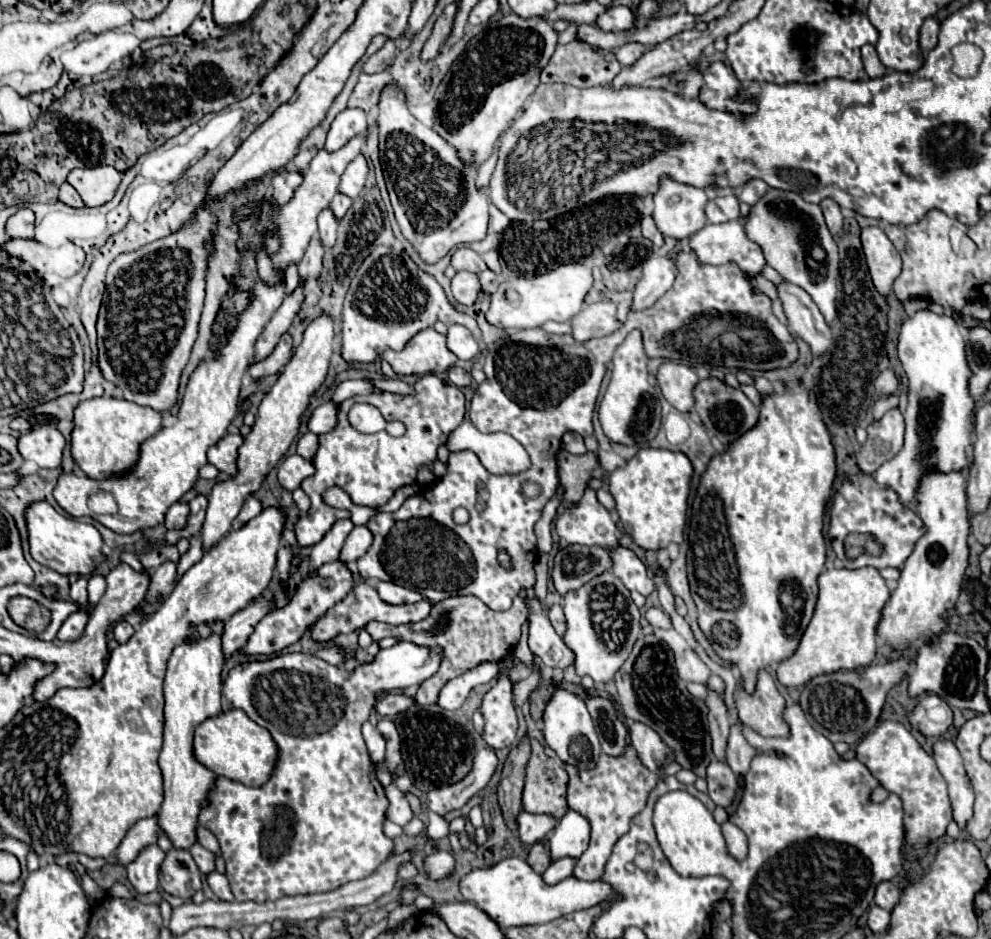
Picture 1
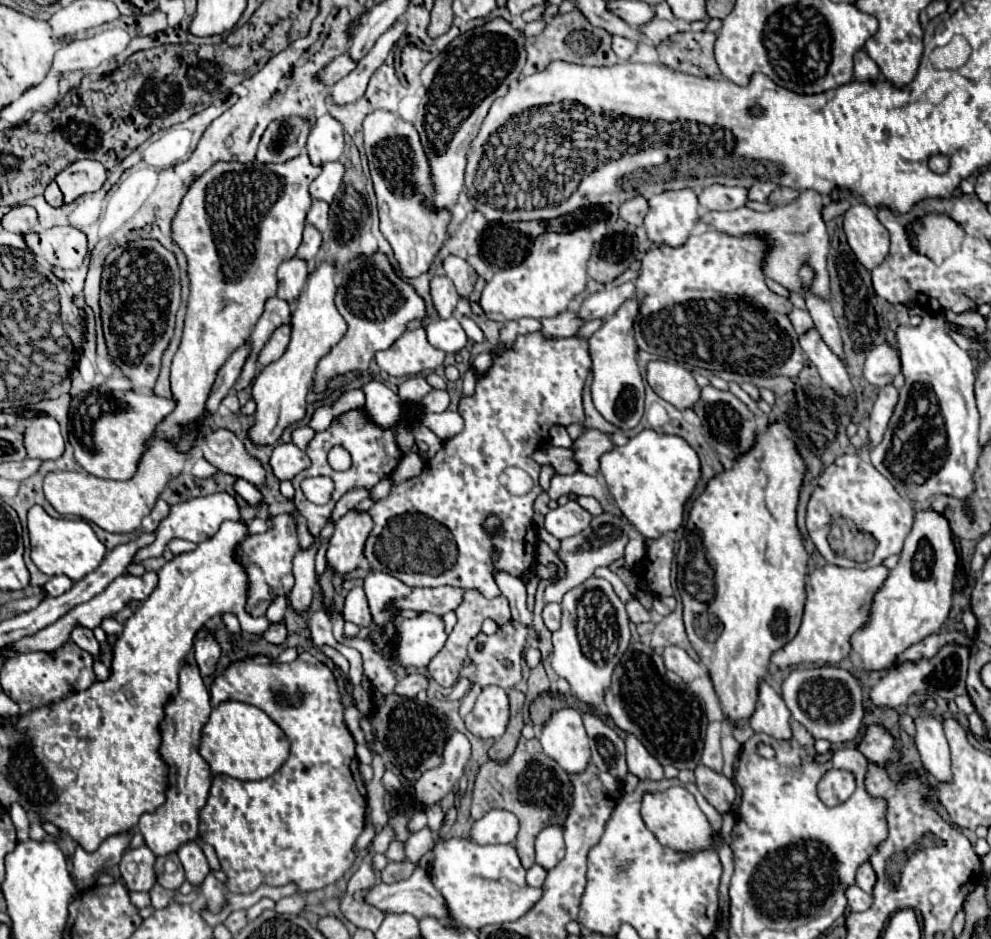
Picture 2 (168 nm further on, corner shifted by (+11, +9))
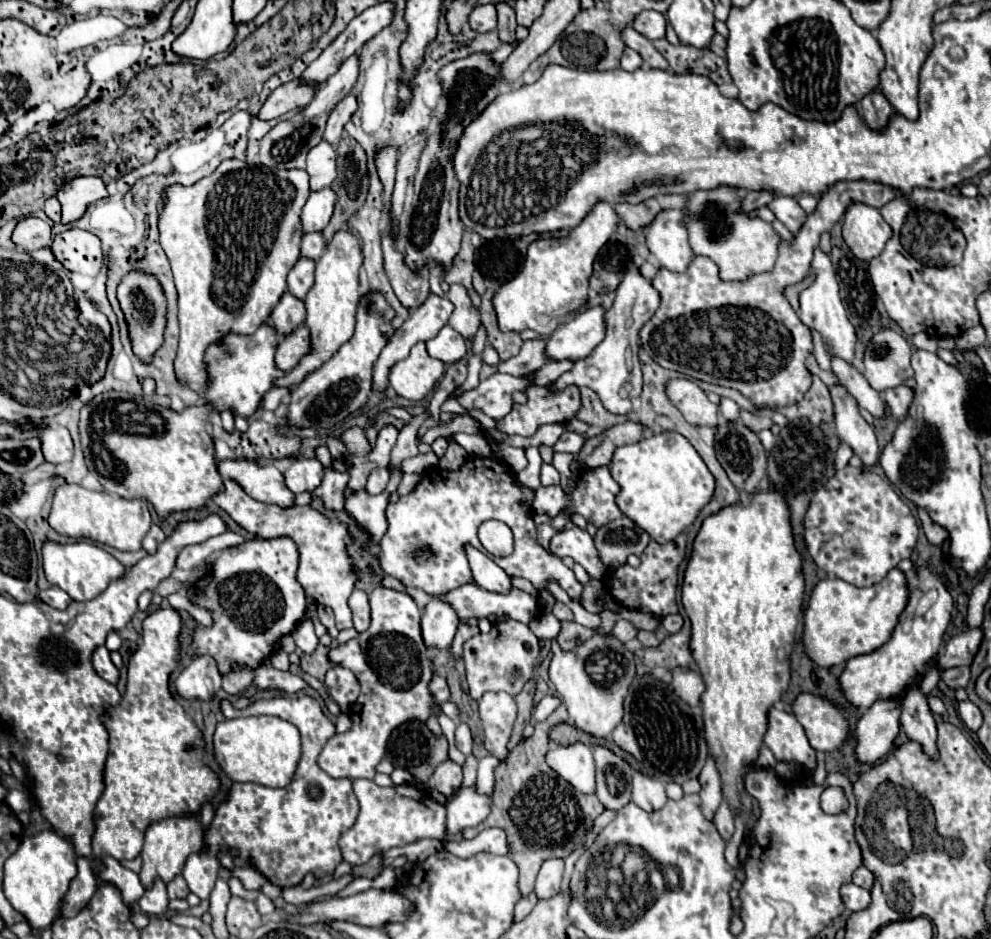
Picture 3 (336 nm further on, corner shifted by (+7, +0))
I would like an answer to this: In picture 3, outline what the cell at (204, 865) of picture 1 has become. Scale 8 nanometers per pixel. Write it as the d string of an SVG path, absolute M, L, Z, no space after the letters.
M191 854L183 868L183 878L193 894L197 894L201 900L209 898L215 880L219 876L219 860L211 854Z

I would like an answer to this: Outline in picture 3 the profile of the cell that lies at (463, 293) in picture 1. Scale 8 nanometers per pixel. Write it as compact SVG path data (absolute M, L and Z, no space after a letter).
M431 294L417 310L413 310L411 314L409 314L409 318L403 322L403 326L401 328L397 328L395 330L395 334L389 338L389 342L387 342L387 346L383 348L383 352L379 354L379 360L375 360L375 372L373 372L373 388L377 390L377 392L385 392L387 390L387 376L389 376L389 372L391 372L391 368L395 366L395 362L399 362L399 360L403 360L403 358L407 358L409 356L409 350L417 344L417 342L427 342L427 340L431 340L445 324L447 324L447 320L449 320L449 316L451 316L451 312L453 312L453 304L447 300L447 298L439 298L439 296L435 296L435 294Z

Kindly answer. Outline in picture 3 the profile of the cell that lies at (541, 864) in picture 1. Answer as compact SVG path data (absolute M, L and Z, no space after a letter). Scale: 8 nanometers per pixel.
M563 704L545 722L535 724L535 734L531 738L523 740L521 744L517 744L513 748L513 752L497 766L497 770L495 770L493 804L491 804L489 816L479 826L463 830L463 838L473 838L477 832L481 832L485 828L491 828L491 826L497 826L497 828L503 828L505 830L507 844L509 844L509 854L507 856L511 856L511 860L519 868L519 892L521 892L521 896L527 896L527 894L533 892L537 872L539 872L539 868L541 868L541 864L545 860L549 860L549 858L567 858L571 852L575 852L575 850L579 850L579 848L585 846L587 832L593 828L595 818L605 810L603 804L599 804L599 800L597 800L595 794L581 794L569 782L559 784L557 772L551 770L545 764L545 754L547 754L549 742L551 742L549 740L549 732L551 732L553 726L557 726L561 722L571 724L569 714L567 714L567 710L565 710Z

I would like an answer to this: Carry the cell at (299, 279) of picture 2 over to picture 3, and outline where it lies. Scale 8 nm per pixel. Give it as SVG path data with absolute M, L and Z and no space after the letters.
M285 292L271 312L271 322L283 336L289 336L299 324L305 322L305 304Z

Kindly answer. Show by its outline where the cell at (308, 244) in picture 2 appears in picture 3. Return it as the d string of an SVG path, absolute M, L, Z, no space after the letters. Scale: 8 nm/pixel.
M299 258L287 276L287 292L291 292L299 300L305 300L307 292L313 286L313 272L315 262L309 258Z

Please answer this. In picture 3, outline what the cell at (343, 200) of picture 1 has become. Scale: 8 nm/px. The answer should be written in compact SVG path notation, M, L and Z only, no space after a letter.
M311 232L303 238L303 244L301 244L301 256L303 258L311 258L311 260L319 260L321 254L325 250L325 244L323 244L323 236L319 232Z

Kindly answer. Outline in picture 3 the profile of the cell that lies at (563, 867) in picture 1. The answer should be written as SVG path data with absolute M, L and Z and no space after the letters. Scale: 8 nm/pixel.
M529 894L529 896L525 896L525 898L521 898L519 902L517 902L517 906L515 906L515 912L513 912L513 922L519 922L519 920L523 920L529 912L531 912L531 908L537 904L537 898L535 898L535 894Z

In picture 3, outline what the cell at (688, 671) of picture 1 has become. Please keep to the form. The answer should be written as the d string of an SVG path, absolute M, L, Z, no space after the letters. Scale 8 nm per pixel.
M675 668L671 684L675 688L675 694L689 706L697 706L701 694L705 692L703 678L689 668Z

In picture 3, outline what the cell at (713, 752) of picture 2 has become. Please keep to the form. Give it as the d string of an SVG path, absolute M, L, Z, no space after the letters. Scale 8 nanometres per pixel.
M713 758L707 760L707 764L703 766L701 774L699 774L699 782L701 782L701 808L703 808L703 816L707 816L707 820L713 820L715 810L719 808L719 804L723 802L723 792L721 792L721 778L717 772L717 766L713 762Z

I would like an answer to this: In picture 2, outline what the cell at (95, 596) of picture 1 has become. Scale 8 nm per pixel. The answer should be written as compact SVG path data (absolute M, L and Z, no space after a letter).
M75 627L75 631L71 631L71 641L75 641L81 649L89 651L91 655L99 657L99 643L93 637L93 631L87 627Z

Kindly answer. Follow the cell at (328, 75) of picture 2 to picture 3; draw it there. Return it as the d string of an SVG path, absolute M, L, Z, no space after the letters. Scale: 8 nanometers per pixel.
M299 80L283 84L275 92L271 92L271 96L263 102L257 118L273 120L289 110L295 110L297 106L305 106L315 96L317 90L319 86L307 86L307 84L301 84Z

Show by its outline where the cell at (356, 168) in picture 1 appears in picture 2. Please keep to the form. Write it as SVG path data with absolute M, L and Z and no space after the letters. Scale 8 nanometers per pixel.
M341 161L325 163L321 175L309 187L311 197L313 199L323 199L323 201L331 203L335 193L339 191L339 187L343 183L343 175L345 175L345 165Z

